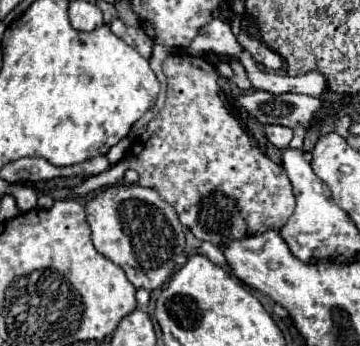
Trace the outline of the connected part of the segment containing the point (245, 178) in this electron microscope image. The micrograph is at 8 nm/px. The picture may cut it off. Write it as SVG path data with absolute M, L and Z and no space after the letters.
M170 55L164 59L162 69L168 79L166 105L148 123L146 133L138 139L140 143L132 145L130 155L134 159L116 163L92 177L92 183L78 187L76 193L84 195L114 185L122 181L126 169L134 169L140 175L140 187L156 189L176 209L180 223L200 241L224 247L246 235L280 229L296 205L292 183L282 165L262 155L252 144L240 119L220 99L216 67L202 57Z

